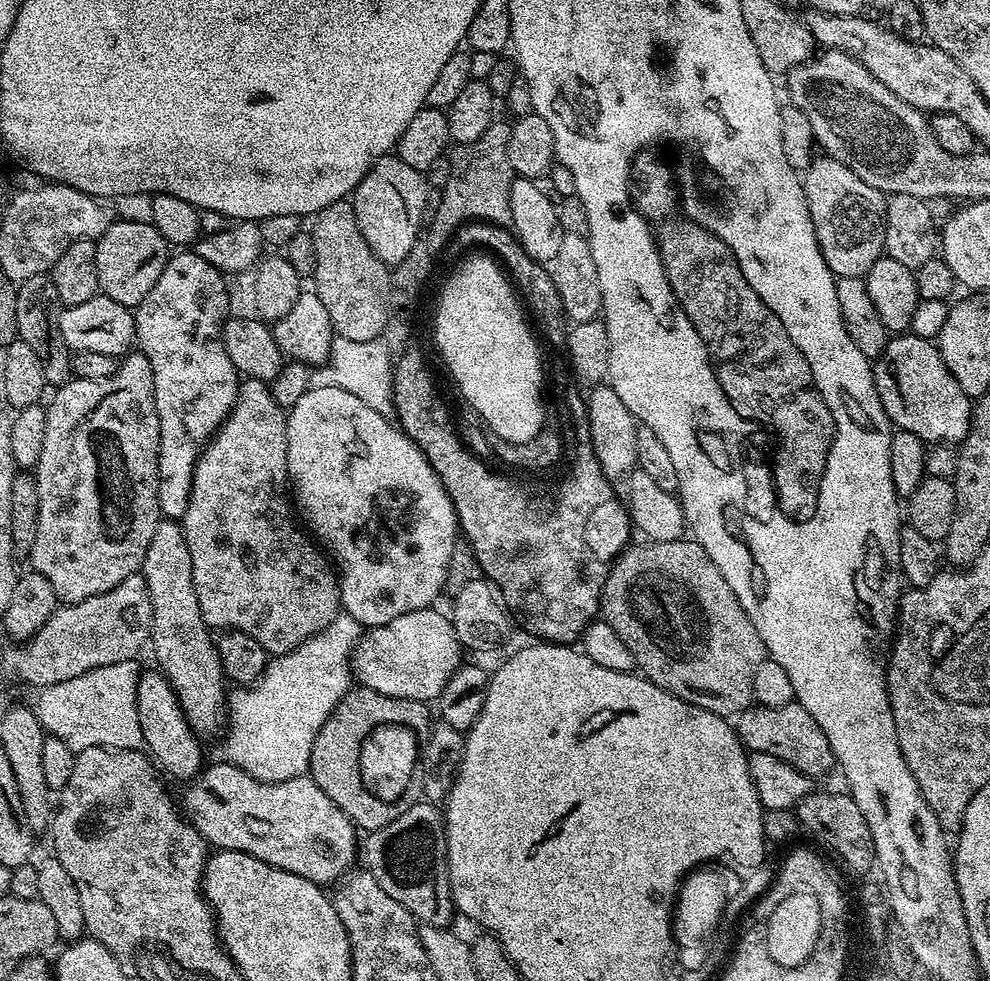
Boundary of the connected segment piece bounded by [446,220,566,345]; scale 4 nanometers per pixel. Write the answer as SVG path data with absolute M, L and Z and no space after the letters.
M473 220L460 226L459 230L448 241L447 259L459 261L461 258L467 257L473 250L479 249L476 248L479 244L484 247L481 249L487 250L497 261L502 262L503 267L510 273L527 311L531 313L534 320L534 315L536 315L537 321L535 320L535 323L538 328L538 323L540 323L541 328L539 331L541 333L544 331L554 343L563 345L566 340L566 317L562 298L558 298L558 286L554 286L552 281L551 271L541 261L530 258L530 254L526 254L526 250L516 239L515 232L495 224L485 224L482 220Z

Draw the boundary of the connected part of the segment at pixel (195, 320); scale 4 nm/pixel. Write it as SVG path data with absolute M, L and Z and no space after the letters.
M180 250L169 255L162 275L146 298L134 309L138 351L154 370L154 402L160 423L160 453L158 454L158 506L161 517L183 521L192 493L196 459L209 440L227 420L240 393L242 377L236 371L224 345L224 321L229 319L228 284L225 273L200 257L195 250Z

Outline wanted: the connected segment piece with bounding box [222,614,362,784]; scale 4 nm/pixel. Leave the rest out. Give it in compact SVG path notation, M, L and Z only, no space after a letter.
M341 614L318 634L299 644L284 656L269 659L267 668L260 679L251 686L240 686L229 695L227 702L228 722L223 733L224 756L229 764L238 766L263 784L286 782L295 776L308 772L310 754L314 750L314 738L318 730L330 718L338 702L350 691L354 684L352 674L352 652L362 635L362 625L347 614Z

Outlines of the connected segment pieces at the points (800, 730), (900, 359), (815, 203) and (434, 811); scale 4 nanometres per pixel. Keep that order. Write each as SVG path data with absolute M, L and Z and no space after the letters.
M798 703L786 706L762 706L756 704L735 717L734 727L740 743L749 753L761 752L774 754L782 762L794 766L802 774L813 778L824 776L833 771L834 761L830 742L826 742L826 734L822 734L822 726L806 714L806 710Z
M911 334L893 335L882 350L882 354L875 357L874 375L878 398L886 410L888 419L899 431L914 434L928 446L937 444L956 446L972 429L973 397L968 396L966 390L958 386L958 382L954 382L954 374L950 374L939 347L933 341Z
M824 154L813 159L810 167L803 173L804 197L810 210L812 225L818 238L818 246L822 250L822 258L826 258L826 266L830 266L833 276L865 277L870 266L885 255L884 235L886 234L885 193L874 186L862 182L850 166L833 160Z
M418 802L406 810L406 814L398 814L394 822L382 826L377 832L367 833L362 840L362 864L368 873L421 925L429 924L439 928L447 928L457 915L456 903L452 900L450 878L448 877L448 847L444 837L444 818L437 805Z

